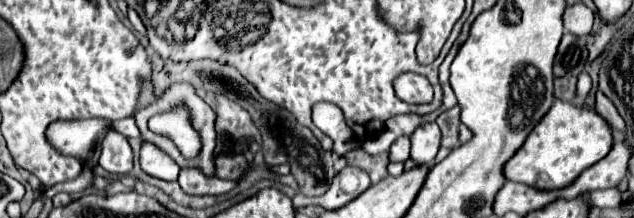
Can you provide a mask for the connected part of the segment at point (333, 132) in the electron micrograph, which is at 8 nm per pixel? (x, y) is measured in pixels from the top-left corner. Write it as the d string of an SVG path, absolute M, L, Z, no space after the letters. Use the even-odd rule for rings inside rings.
M327 102L315 104L313 122L321 132L325 132L331 138L335 154L343 156L359 146L351 128L345 124L343 112L335 104L327 104Z

